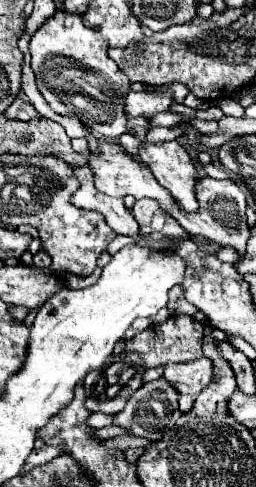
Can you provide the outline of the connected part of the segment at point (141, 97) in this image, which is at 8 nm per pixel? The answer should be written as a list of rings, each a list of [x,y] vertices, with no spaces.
[[[130,91],[126,97],[126,115],[136,117],[136,115],[146,115],[146,117],[154,117],[156,113],[168,111],[174,103],[174,97],[170,93],[136,93]]]

